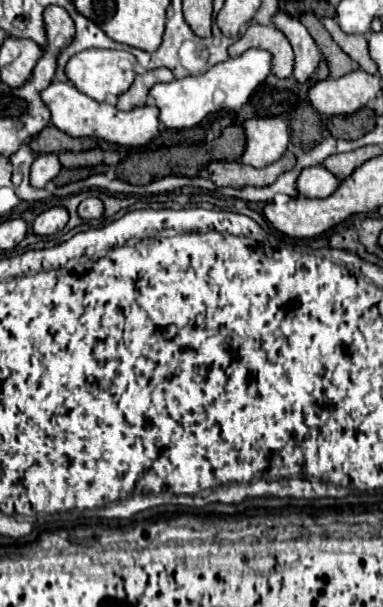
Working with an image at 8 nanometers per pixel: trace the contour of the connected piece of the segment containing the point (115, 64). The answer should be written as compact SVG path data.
M88 49L82 53L76 53L68 65L66 65L66 75L68 79L88 97L96 99L96 101L106 101L110 97L118 97L124 91L128 91L128 87L132 87L134 79L136 79L136 71L132 69L132 65L136 65L136 57L128 51L112 51L112 49Z

